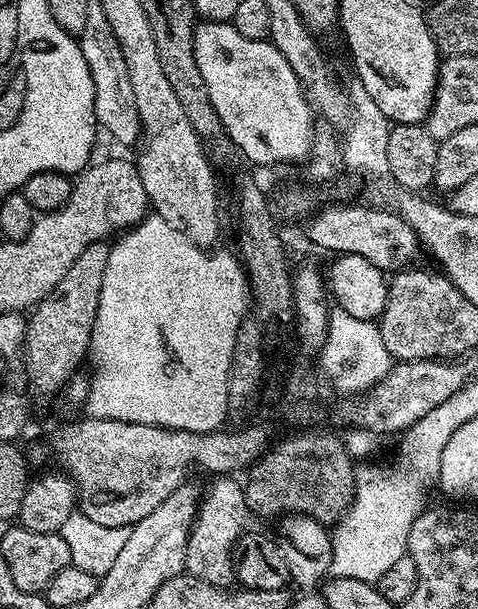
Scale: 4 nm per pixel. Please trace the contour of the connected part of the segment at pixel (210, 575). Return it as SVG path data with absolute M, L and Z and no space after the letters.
M218 477L210 488L205 488L198 505L198 516L188 537L186 571L216 587L229 588L236 579L234 547L247 530L246 493L241 482L234 477Z

